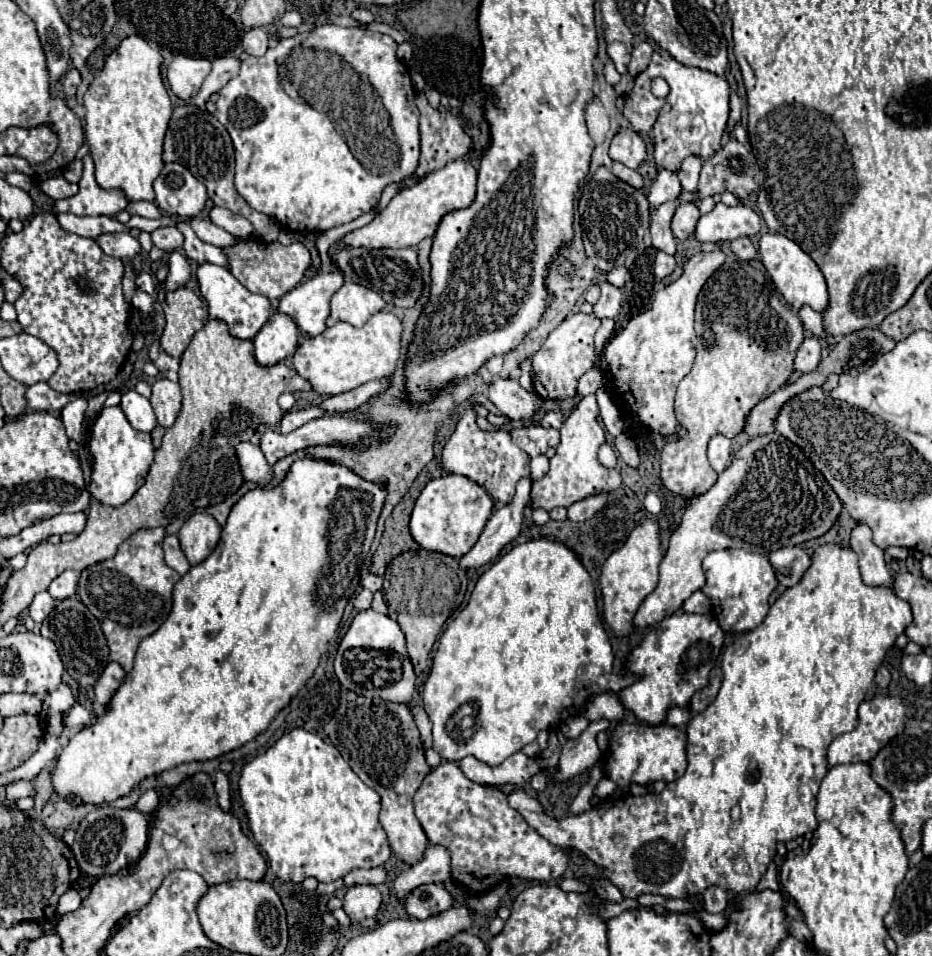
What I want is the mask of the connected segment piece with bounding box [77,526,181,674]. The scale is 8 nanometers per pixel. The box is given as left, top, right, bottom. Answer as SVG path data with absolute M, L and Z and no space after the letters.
M165 528L139 530L127 538L111 560L97 562L81 572L79 596L81 602L99 618L103 634L107 638L111 660L121 664L129 674L133 668L139 642L153 634L171 612L171 590L179 582L181 574L171 570L163 560Z

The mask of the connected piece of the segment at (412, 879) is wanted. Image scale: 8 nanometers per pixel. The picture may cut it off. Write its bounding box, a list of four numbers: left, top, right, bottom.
[395,846,451,898]

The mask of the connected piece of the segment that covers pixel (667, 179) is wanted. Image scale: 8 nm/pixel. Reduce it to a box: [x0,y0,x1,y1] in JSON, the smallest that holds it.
[647,170,681,210]

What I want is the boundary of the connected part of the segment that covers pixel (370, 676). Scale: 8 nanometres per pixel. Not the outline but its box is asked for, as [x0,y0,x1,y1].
[335,610,415,704]

